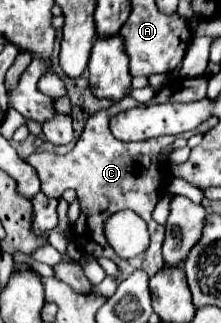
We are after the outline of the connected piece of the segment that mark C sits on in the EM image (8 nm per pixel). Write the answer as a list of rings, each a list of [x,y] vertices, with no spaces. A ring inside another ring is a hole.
[[[127,96],[127,98],[121,98],[119,102],[115,102],[111,108],[91,114],[89,120],[85,122],[83,134],[79,136],[75,148],[69,154],[55,156],[51,152],[35,152],[27,158],[27,162],[37,170],[39,180],[41,180],[41,190],[46,196],[60,198],[67,189],[77,192],[81,214],[79,214],[79,220],[71,226],[71,234],[77,234],[77,236],[73,236],[73,240],[79,244],[79,248],[83,252],[111,258],[121,268],[121,276],[117,278],[119,282],[125,280],[135,270],[145,270],[149,276],[153,276],[165,266],[163,256],[161,256],[165,226],[157,224],[151,218],[151,212],[157,204],[159,190],[163,188],[163,182],[169,176],[167,166],[157,160],[157,154],[165,146],[169,146],[171,140],[169,140],[169,136],[163,136],[163,138],[151,138],[147,142],[119,142],[119,140],[115,140],[115,136],[109,130],[109,120],[115,114],[119,114],[125,108],[131,108],[135,104],[137,102],[133,100],[133,96]],[[117,208],[129,208],[129,210],[141,214],[141,218],[147,222],[149,234],[151,234],[149,248],[143,254],[129,258],[129,260],[119,258],[105,240],[105,220],[111,214],[115,214]]]

